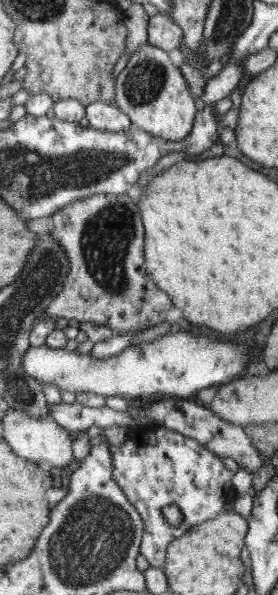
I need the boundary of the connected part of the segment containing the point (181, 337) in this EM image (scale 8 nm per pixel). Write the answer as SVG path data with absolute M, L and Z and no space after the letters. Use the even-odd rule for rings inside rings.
M174 330L140 346L129 346L116 356L96 360L91 354L80 354L65 348L30 346L24 356L24 369L38 382L56 383L60 390L97 393L107 396L129 396L139 399L174 397L190 399L198 392L211 392L248 366L253 347L232 344L219 338L200 338L192 332Z

